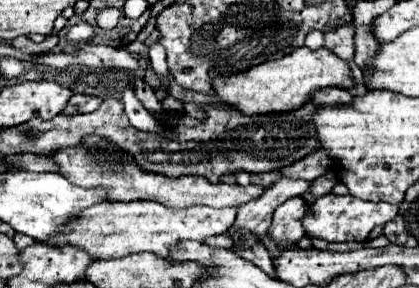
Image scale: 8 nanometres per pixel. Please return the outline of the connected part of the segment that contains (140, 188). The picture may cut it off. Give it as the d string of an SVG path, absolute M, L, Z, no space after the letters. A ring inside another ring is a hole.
M86 135L82 143L76 147L64 147L56 151L54 155L48 155L56 165L58 173L62 173L70 183L76 183L80 187L104 187L110 201L138 201L138 199L150 199L158 201L166 207L190 207L190 205L208 205L208 207L238 207L242 203L248 203L250 199L258 199L262 195L262 187L258 185L226 185L226 183L208 183L202 177L166 177L158 173L150 173L136 165L134 157L126 153L120 147L114 147L108 139L102 139L98 135Z

